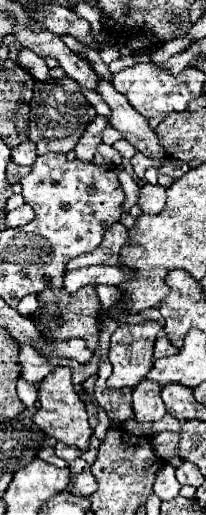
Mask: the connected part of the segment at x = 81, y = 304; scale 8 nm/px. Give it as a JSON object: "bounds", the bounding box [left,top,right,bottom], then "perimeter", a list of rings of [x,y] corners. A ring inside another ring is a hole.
{"bounds":[32,286,102,352],"perimeter":[[[84,286],[74,294],[68,294],[64,288],[48,288],[44,292],[38,294],[38,310],[32,314],[32,322],[34,326],[48,338],[54,342],[60,340],[68,340],[68,338],[82,338],[86,340],[88,348],[92,352],[100,350],[100,342],[98,342],[98,312],[102,310],[100,298],[94,290],[94,286]]]}

